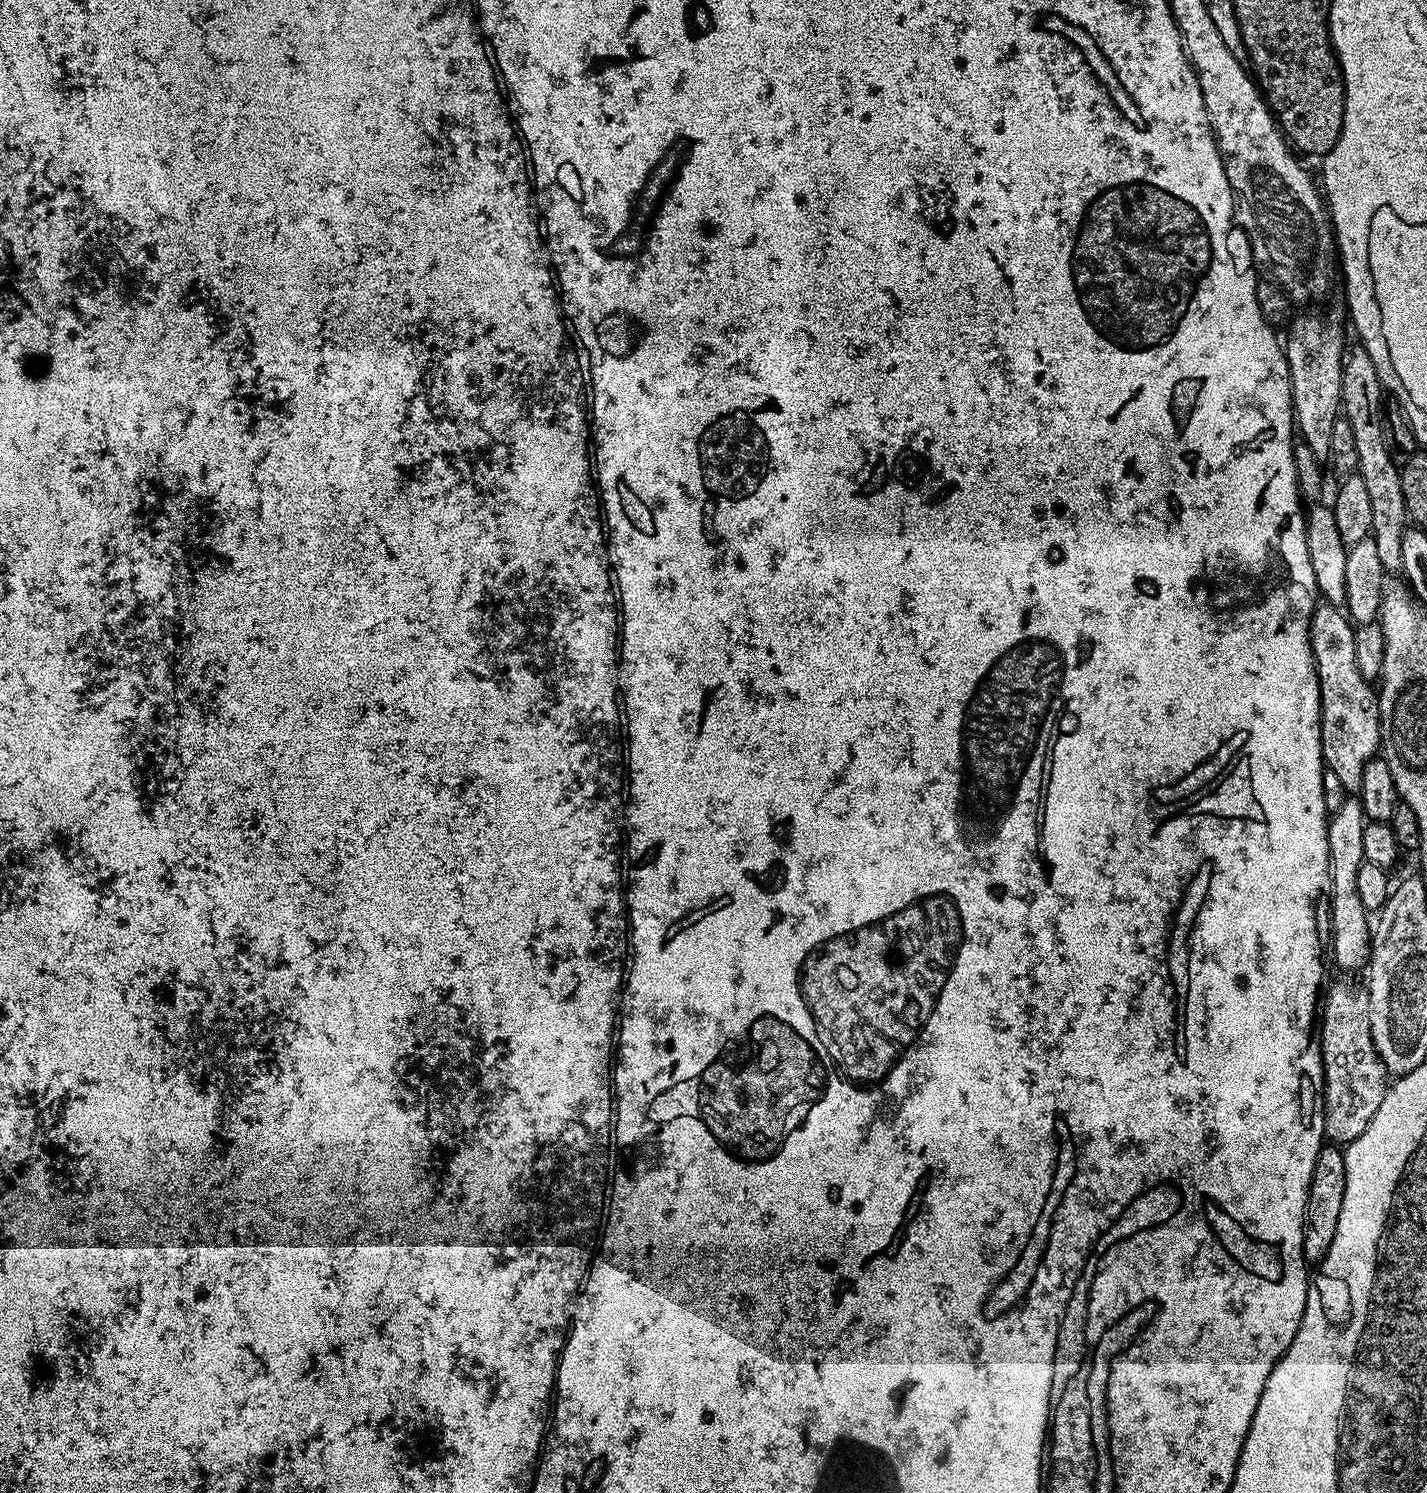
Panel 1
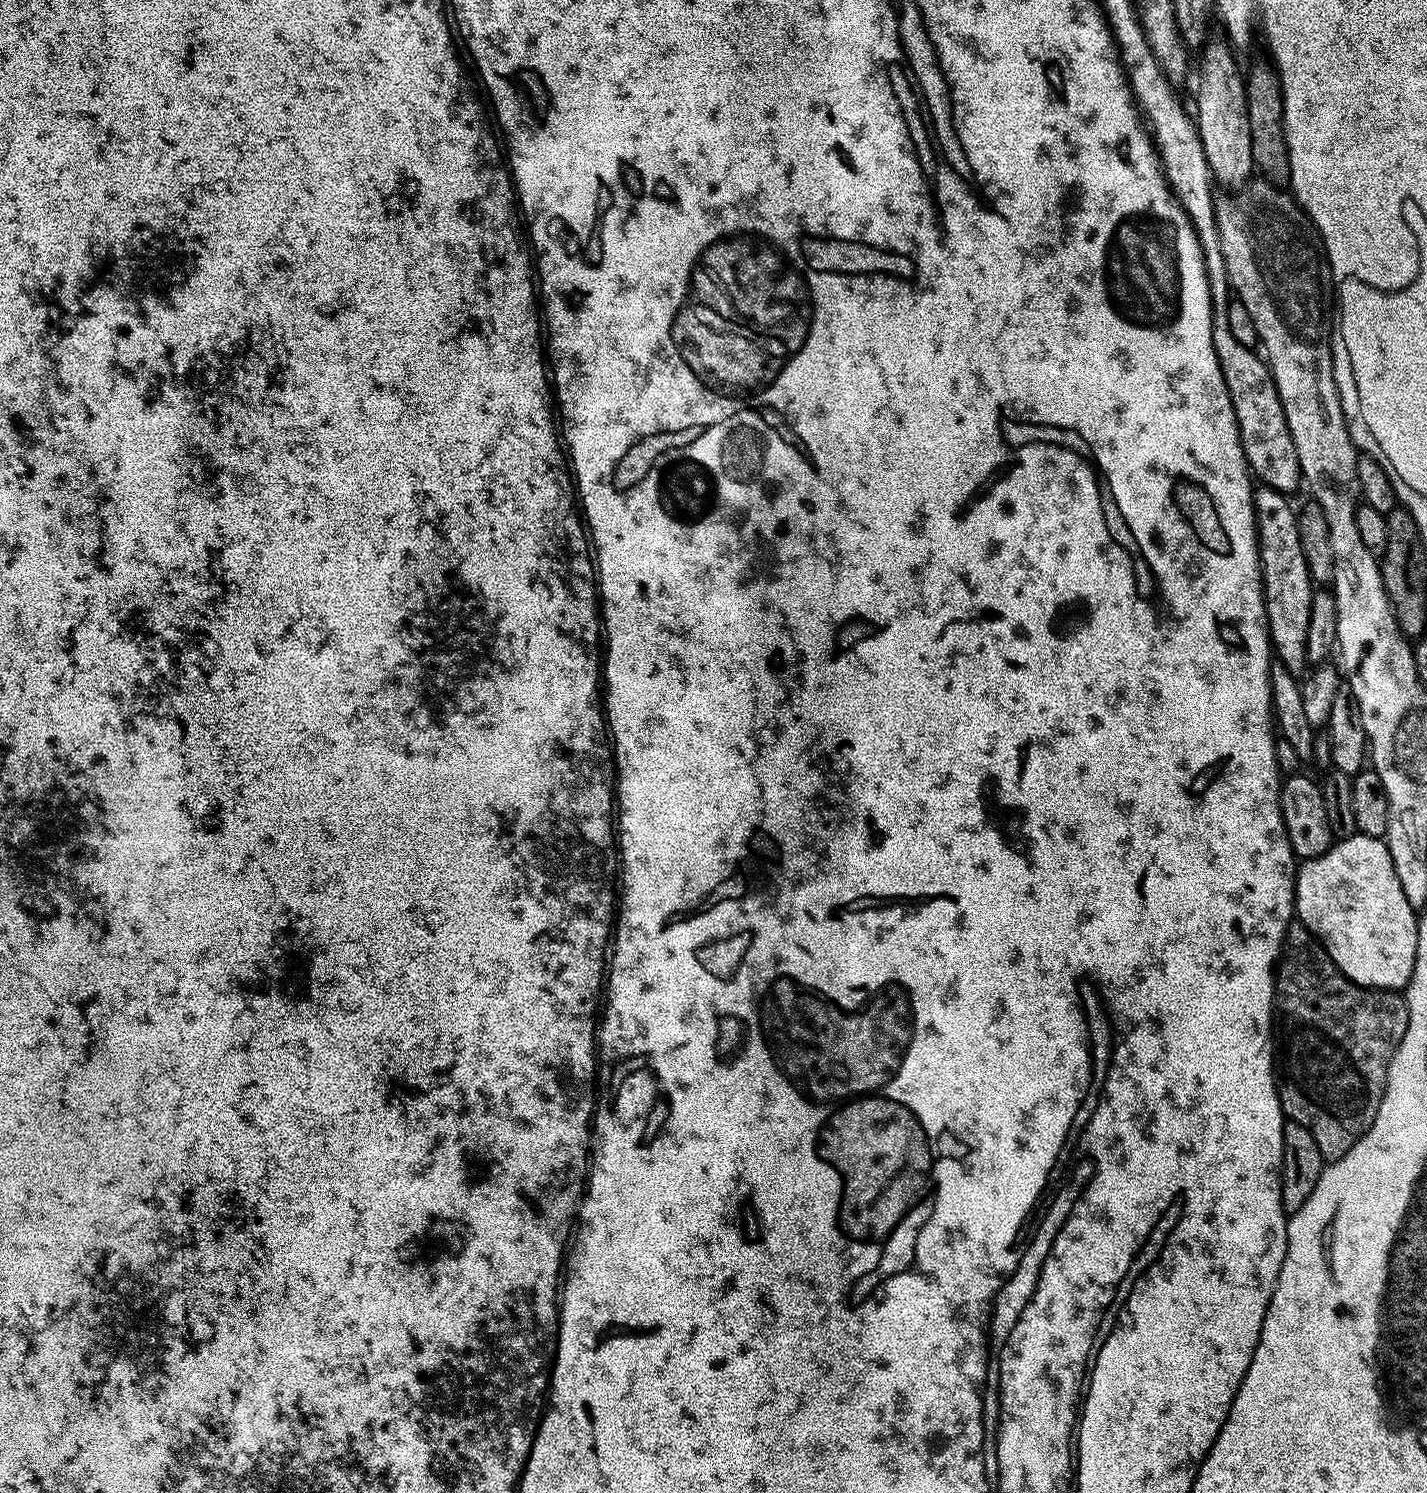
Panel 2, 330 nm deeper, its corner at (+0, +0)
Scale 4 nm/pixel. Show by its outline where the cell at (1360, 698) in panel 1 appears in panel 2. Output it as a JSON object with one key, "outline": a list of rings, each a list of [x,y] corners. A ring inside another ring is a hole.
{"outline":[[[1267,486],[1257,487],[1252,494],[1256,511],[1256,542],[1260,546],[1260,579],[1264,582],[1264,609],[1268,615],[1270,643],[1275,659],[1284,664],[1292,676],[1299,677],[1310,664],[1306,654],[1306,630],[1310,627],[1314,581],[1306,566],[1306,554],[1302,554],[1302,538],[1298,538],[1297,509],[1292,508],[1288,500],[1291,499],[1285,493]]]}

